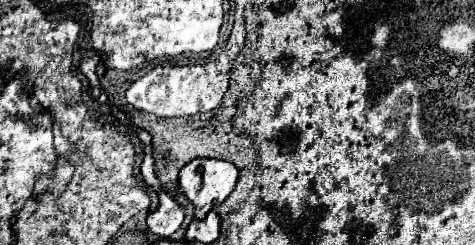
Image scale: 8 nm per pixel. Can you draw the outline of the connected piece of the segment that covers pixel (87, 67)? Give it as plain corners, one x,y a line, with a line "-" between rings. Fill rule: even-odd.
95,55
93,57
82,60
79,65
79,71
88,78
91,88
100,86
100,81
96,74
96,67
99,61
100,57

